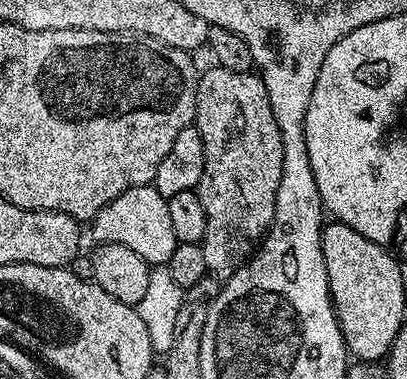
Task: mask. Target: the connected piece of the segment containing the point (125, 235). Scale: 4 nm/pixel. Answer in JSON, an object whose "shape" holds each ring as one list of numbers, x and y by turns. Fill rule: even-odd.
{"shape":[[153,184,120,192,120,196,100,208,100,212,89,223,88,230,94,233,93,241,98,244,124,244,124,248,132,248,132,252,136,252,136,256,150,263,151,267,166,266,179,244,176,232,172,232,172,219,166,199,160,196]]}

